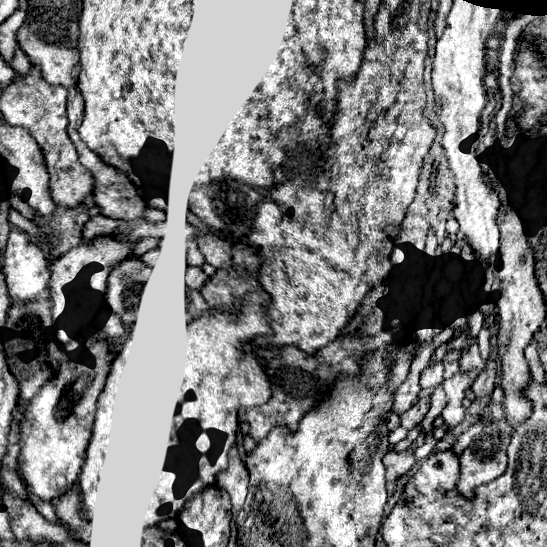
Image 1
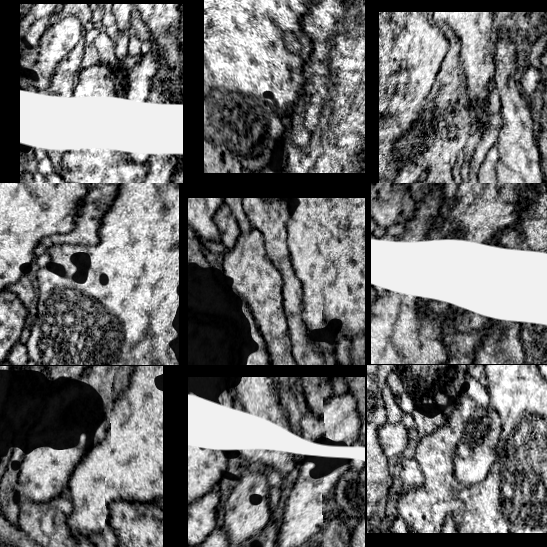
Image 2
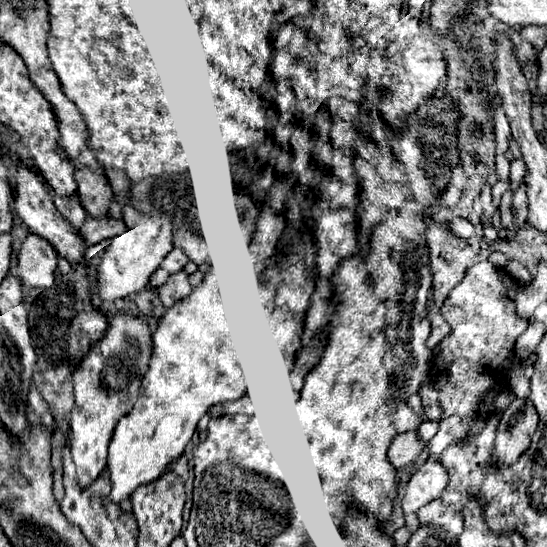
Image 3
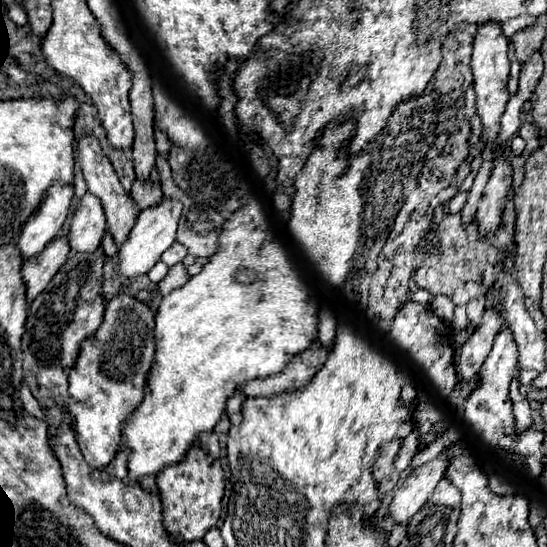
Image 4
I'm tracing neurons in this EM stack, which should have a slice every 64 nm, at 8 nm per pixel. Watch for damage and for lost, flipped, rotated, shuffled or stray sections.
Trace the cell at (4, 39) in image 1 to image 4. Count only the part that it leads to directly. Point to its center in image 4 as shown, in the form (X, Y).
(37, 2)

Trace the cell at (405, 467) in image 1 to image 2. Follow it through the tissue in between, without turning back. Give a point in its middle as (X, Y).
(392, 438)

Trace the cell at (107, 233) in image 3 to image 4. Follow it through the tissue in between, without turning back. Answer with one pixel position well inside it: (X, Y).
(146, 194)

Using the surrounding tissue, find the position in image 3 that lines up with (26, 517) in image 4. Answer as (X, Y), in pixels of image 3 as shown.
(21, 526)

